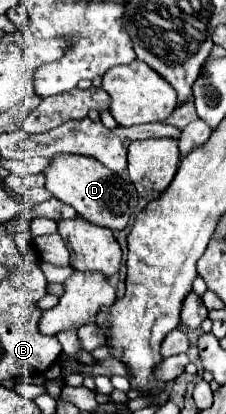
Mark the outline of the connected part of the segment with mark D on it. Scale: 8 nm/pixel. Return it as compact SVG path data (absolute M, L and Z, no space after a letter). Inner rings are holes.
M57 156L51 160L51 166L43 174L47 178L45 188L61 202L73 206L81 218L95 226L123 230L129 224L133 210L137 208L137 190L133 182L129 182L129 178L125 176L105 170L105 166L101 166L101 162L97 162L95 158Z

